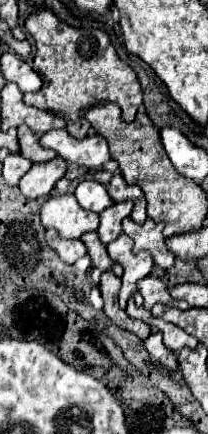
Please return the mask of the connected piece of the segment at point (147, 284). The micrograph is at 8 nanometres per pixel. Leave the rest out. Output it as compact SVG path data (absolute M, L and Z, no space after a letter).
M147 275L143 277L139 283L137 283L143 299L145 299L145 309L151 309L153 303L157 301L163 301L167 305L173 305L173 307L179 307L179 309L187 309L185 303L181 301L175 301L171 295L169 295L169 289L165 285L165 281L161 281L159 277L153 277L153 275Z

